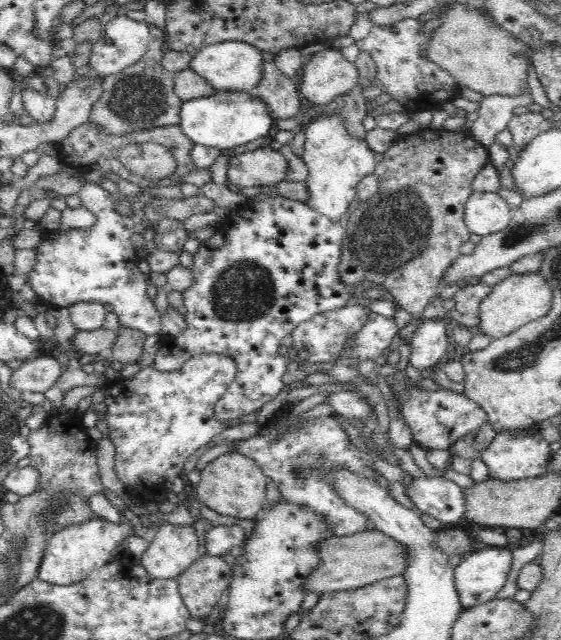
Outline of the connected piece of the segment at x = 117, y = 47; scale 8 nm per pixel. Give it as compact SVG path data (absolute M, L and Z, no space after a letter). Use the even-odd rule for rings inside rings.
M117 16L103 25L103 37L92 44L89 66L106 76L133 65L147 51L149 25L128 16Z

